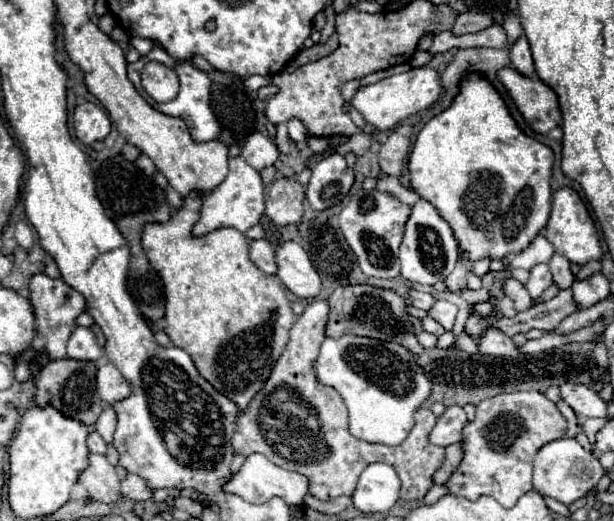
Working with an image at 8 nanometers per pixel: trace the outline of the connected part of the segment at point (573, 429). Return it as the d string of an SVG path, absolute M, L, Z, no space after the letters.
M560 402L558 408L560 408L560 412L564 414L564 418L568 420L568 436L570 436L570 438L576 438L576 436L582 432L582 424L580 424L578 416L574 414L574 410L572 410L566 402Z

